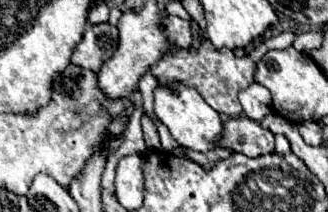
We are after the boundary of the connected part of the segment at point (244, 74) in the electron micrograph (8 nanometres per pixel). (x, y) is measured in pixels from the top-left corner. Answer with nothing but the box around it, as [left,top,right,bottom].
[151,16,296,116]

